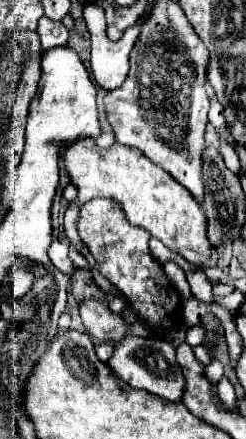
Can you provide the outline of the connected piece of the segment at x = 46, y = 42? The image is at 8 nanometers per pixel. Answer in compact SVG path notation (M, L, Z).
M43 16L41 22L43 24L39 24L37 34L39 34L39 40L41 40L41 50L43 52L49 50L49 48L55 48L55 46L67 46L69 32L61 22L53 22L45 16Z

